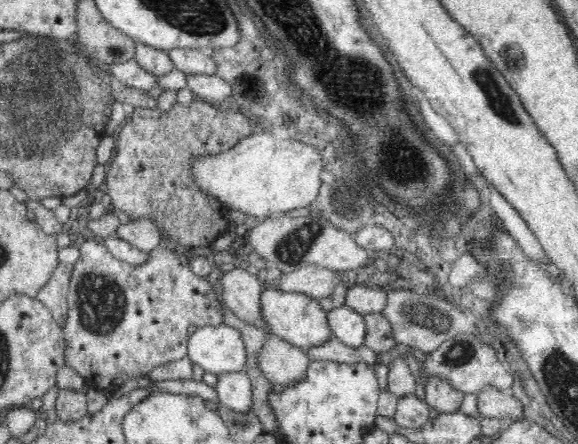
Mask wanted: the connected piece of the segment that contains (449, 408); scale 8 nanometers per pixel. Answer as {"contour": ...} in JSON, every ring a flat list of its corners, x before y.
{"contour":[[431,376,426,379,425,399,429,408,437,412,457,412,461,408,464,393,452,388,444,378,441,380,438,376]]}

